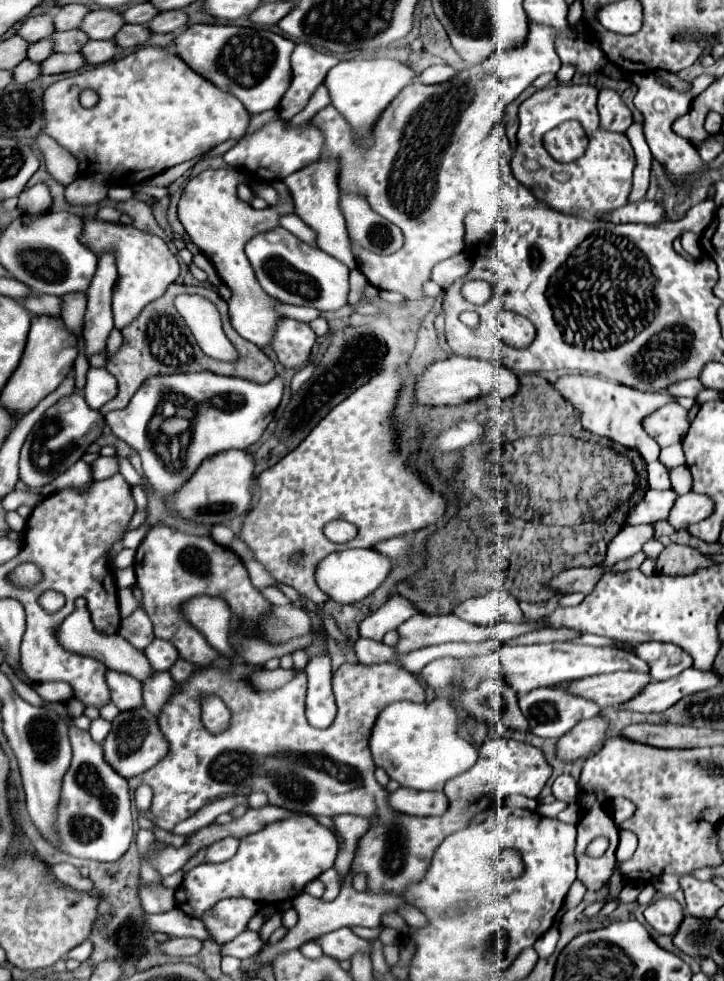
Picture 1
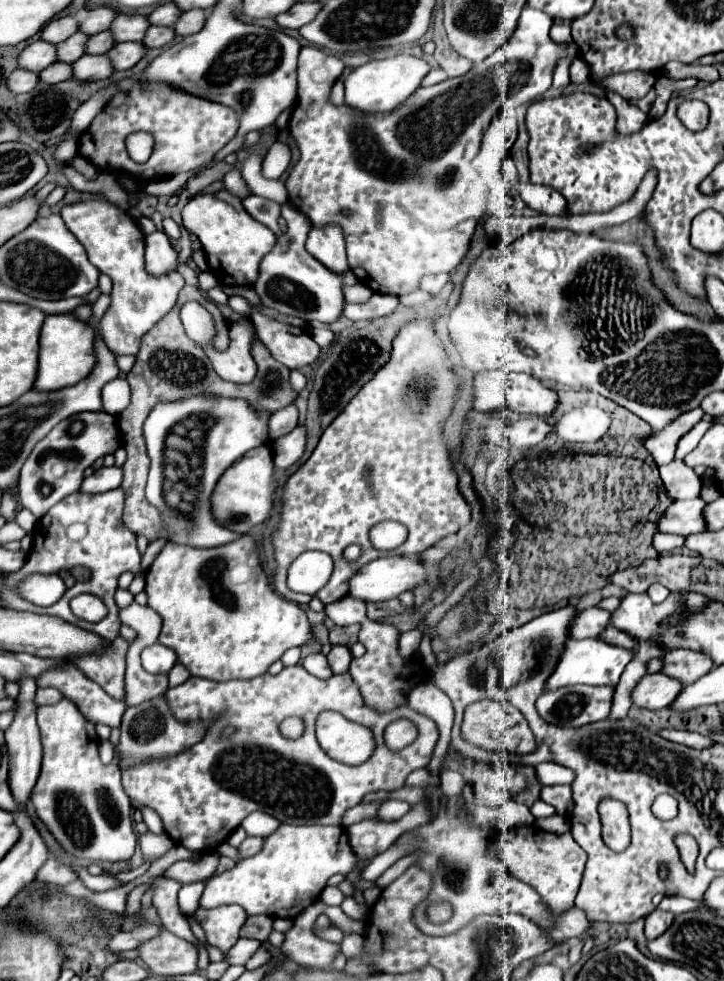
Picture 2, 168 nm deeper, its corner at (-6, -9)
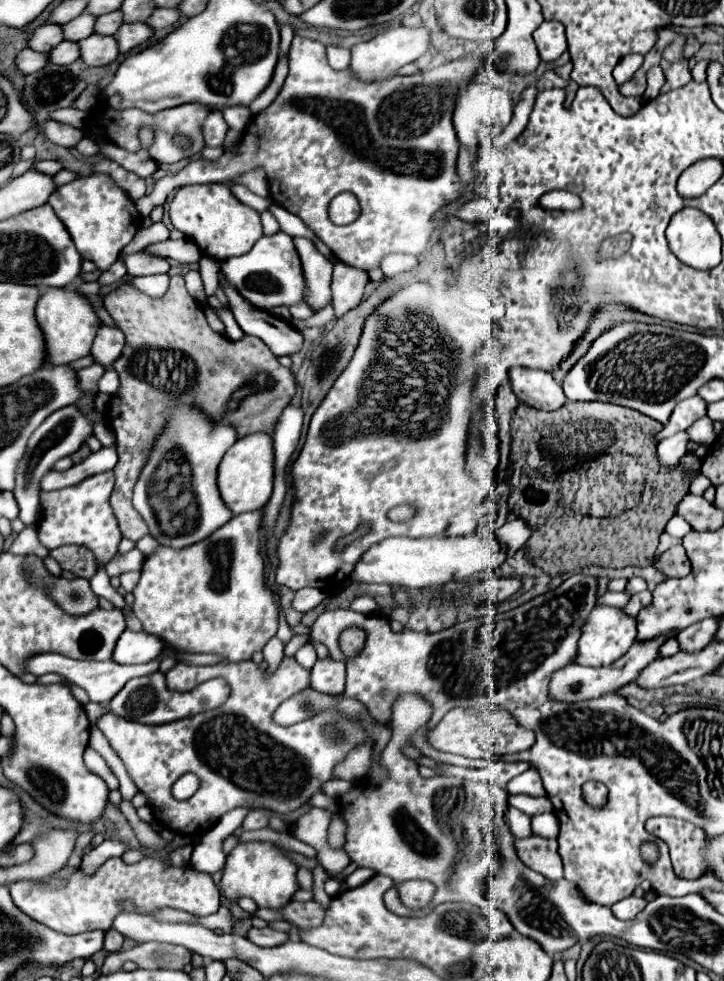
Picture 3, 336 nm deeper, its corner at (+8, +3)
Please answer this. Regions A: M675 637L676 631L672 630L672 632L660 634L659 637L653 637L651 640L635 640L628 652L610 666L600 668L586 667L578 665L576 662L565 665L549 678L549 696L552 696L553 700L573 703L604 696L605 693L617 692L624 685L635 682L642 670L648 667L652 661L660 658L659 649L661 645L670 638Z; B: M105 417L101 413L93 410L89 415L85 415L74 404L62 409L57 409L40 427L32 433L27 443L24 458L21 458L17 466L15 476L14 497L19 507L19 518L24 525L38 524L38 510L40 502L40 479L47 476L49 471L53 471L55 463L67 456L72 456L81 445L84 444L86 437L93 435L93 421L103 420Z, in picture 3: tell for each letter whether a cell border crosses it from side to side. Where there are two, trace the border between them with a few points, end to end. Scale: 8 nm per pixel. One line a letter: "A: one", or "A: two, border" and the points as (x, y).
A: one
B: one

